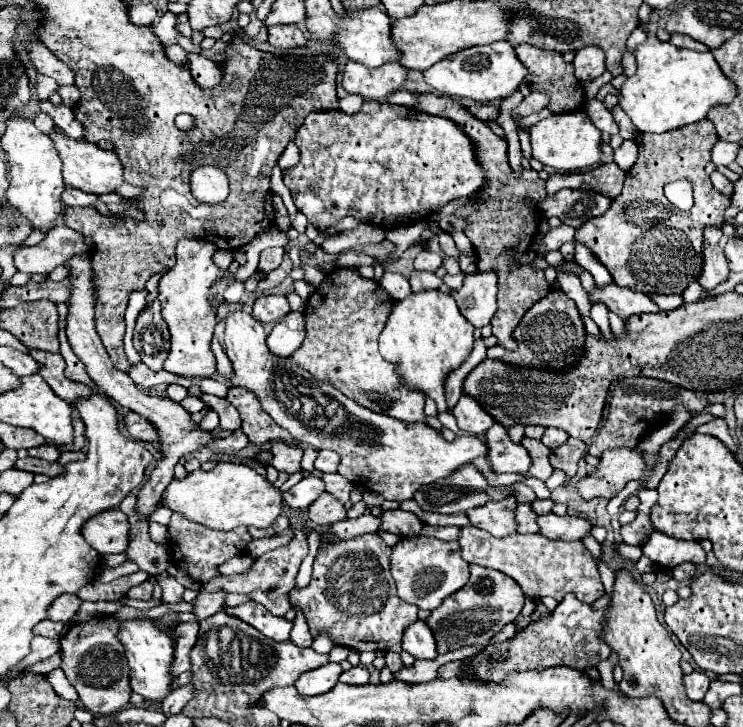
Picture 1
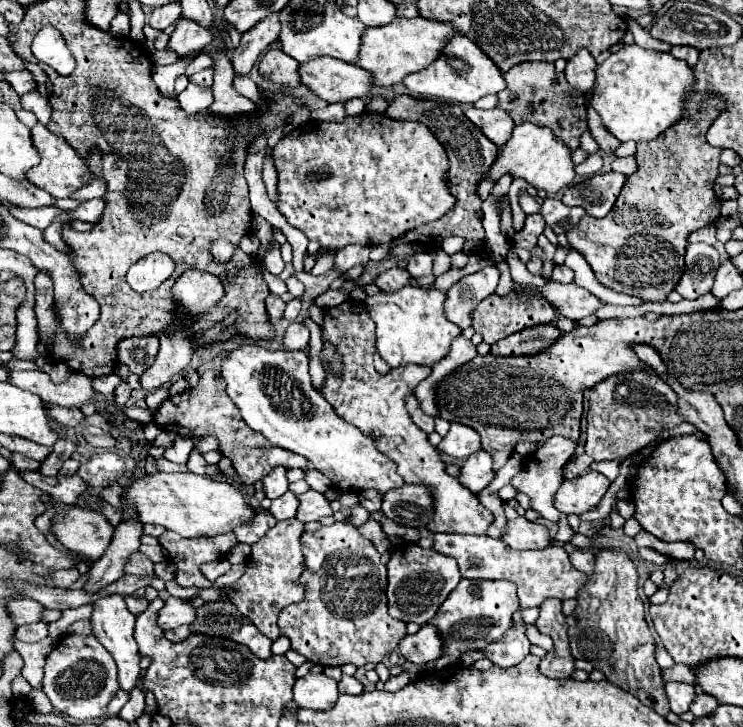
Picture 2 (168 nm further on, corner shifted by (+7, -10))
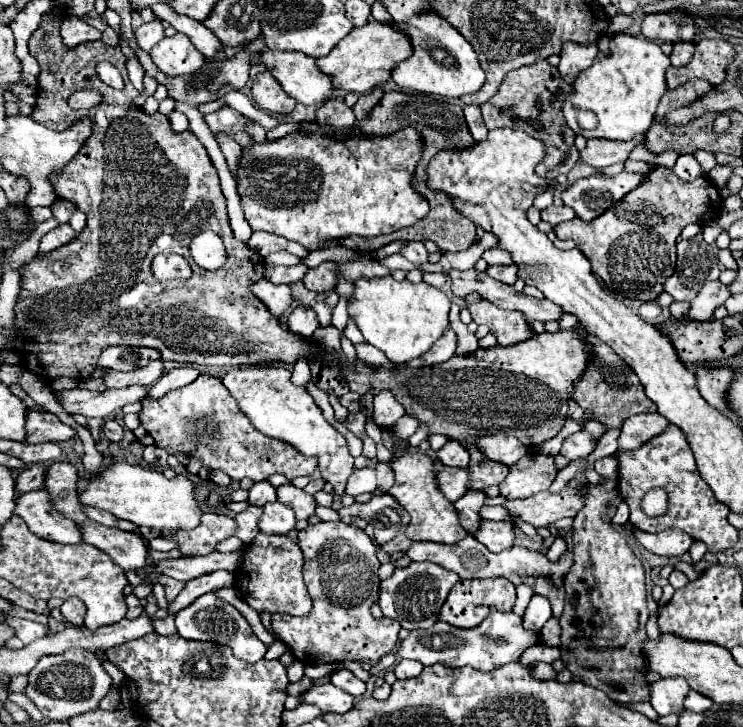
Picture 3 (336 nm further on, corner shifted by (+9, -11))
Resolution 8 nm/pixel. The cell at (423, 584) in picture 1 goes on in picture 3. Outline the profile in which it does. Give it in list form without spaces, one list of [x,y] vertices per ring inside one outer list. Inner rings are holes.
[[[411,562],[405,568],[395,568],[395,572],[381,582],[379,606],[383,616],[397,620],[407,630],[431,628],[437,622],[439,610],[457,580],[459,576],[455,576],[455,572],[433,562]]]

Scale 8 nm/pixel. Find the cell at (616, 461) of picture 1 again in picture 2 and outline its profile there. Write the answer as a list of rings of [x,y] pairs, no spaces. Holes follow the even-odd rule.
[[[589,471],[577,479],[563,481],[553,497],[553,505],[559,513],[579,515],[597,507],[609,487],[609,479],[597,471]]]

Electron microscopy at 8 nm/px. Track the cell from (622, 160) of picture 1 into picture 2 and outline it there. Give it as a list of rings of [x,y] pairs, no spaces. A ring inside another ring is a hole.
[[[625,157],[625,159],[615,159],[613,161],[613,171],[619,171],[619,173],[625,173],[625,175],[631,175],[637,171],[637,165],[635,165],[635,159],[633,157]]]

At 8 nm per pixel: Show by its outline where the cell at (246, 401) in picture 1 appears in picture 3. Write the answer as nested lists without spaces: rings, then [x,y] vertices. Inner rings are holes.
[[[201,374],[195,382],[171,390],[159,400],[145,398],[139,412],[141,426],[153,436],[155,444],[169,454],[185,452],[203,460],[203,466],[223,470],[233,480],[251,478],[253,482],[267,480],[273,474],[285,474],[289,480],[297,476],[309,476],[317,468],[317,458],[307,458],[293,446],[271,440],[257,432],[247,416],[239,410],[237,402],[229,396],[221,378]]]

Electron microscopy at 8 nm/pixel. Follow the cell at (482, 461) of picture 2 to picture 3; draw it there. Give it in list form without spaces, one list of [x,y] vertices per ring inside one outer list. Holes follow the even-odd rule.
[[[441,468],[437,472],[441,492],[453,502],[469,492],[469,468]]]

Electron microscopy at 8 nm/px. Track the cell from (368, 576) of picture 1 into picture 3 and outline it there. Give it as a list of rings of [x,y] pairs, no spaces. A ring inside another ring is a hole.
[[[319,522],[311,524],[299,532],[299,546],[305,554],[303,564],[303,580],[313,600],[313,610],[307,616],[289,616],[289,614],[273,614],[271,626],[281,638],[281,642],[291,650],[291,654],[307,666],[313,664],[329,664],[329,662],[343,662],[343,660],[357,660],[357,662],[377,662],[385,654],[393,650],[399,640],[401,626],[391,618],[375,618],[371,614],[371,606],[379,600],[379,560],[375,556],[375,544],[365,534],[351,524],[341,522]]]

